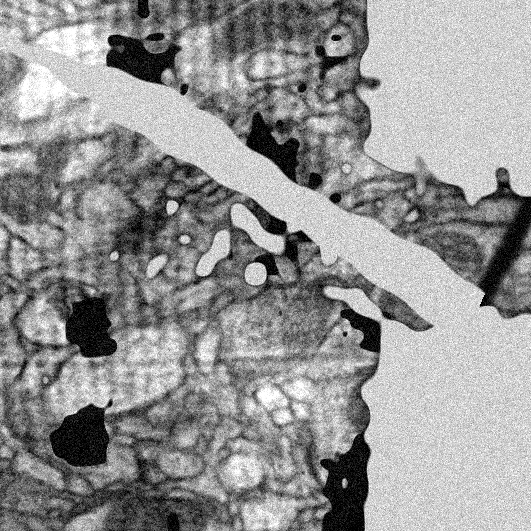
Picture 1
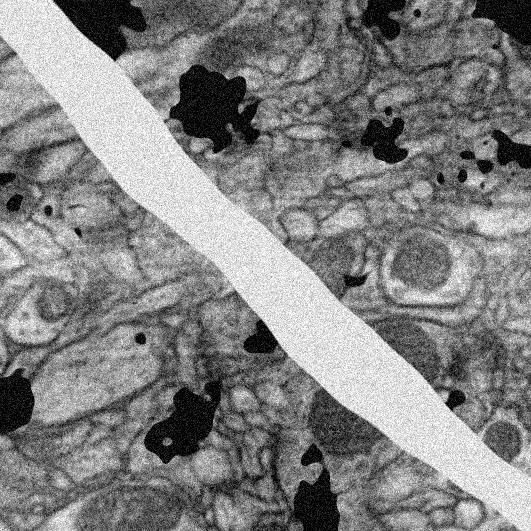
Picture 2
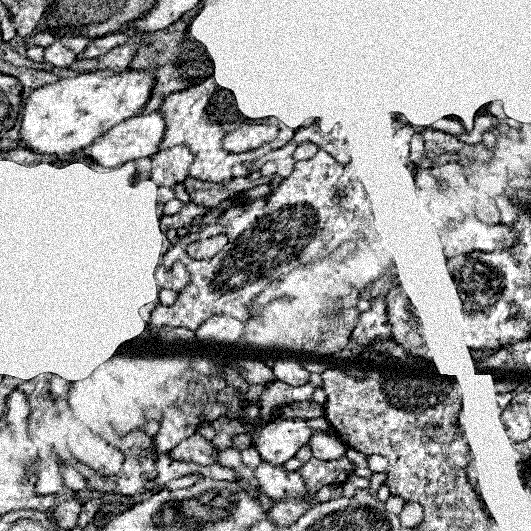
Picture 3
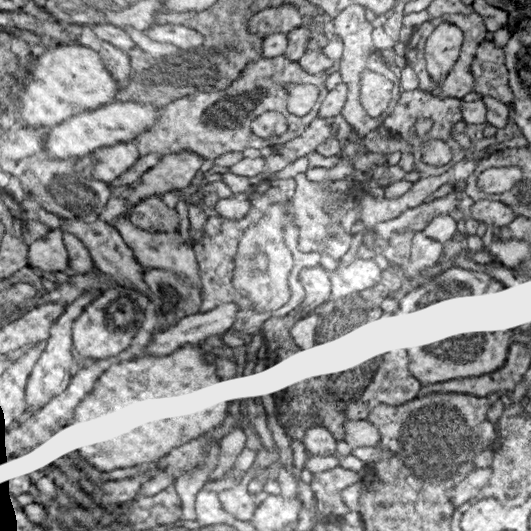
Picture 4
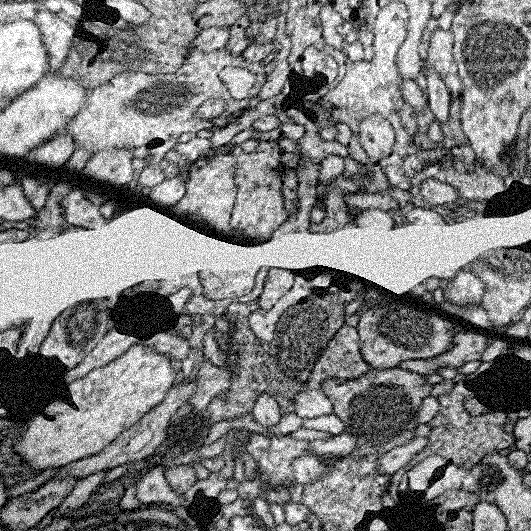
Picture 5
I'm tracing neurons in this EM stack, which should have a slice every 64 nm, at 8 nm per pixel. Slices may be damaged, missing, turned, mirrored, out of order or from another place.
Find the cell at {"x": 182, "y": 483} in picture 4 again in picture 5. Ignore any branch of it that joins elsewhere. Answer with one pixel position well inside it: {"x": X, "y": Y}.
{"x": 129, "y": 502}

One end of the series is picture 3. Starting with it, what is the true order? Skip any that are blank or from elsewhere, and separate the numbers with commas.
3, 1, 2, 4, 5

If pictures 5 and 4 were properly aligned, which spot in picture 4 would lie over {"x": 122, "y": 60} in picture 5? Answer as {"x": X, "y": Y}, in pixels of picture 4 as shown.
{"x": 179, "y": 85}

